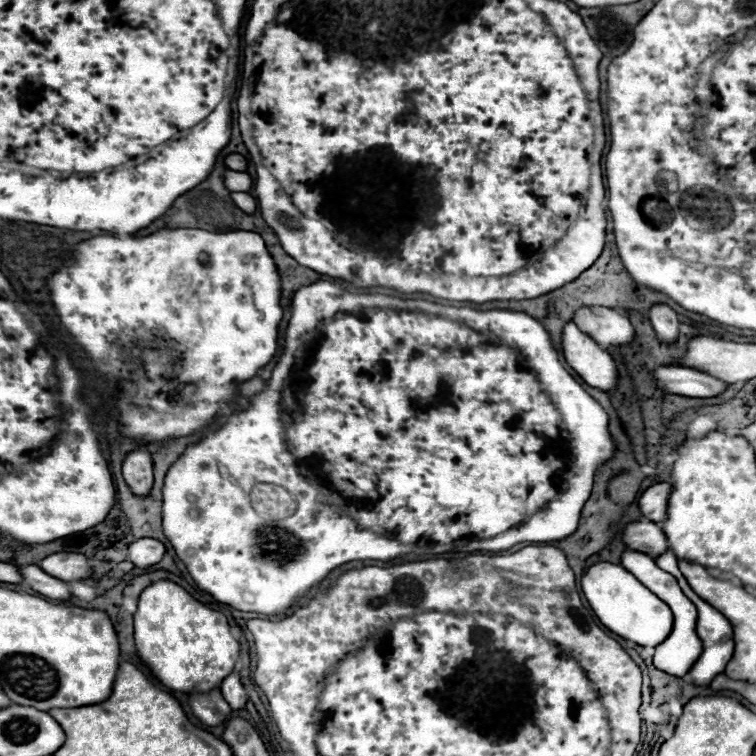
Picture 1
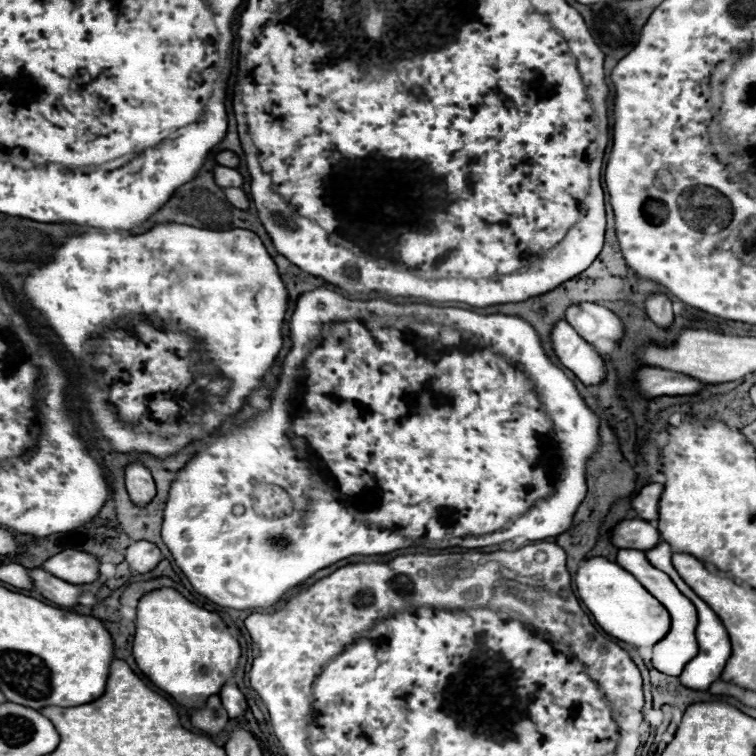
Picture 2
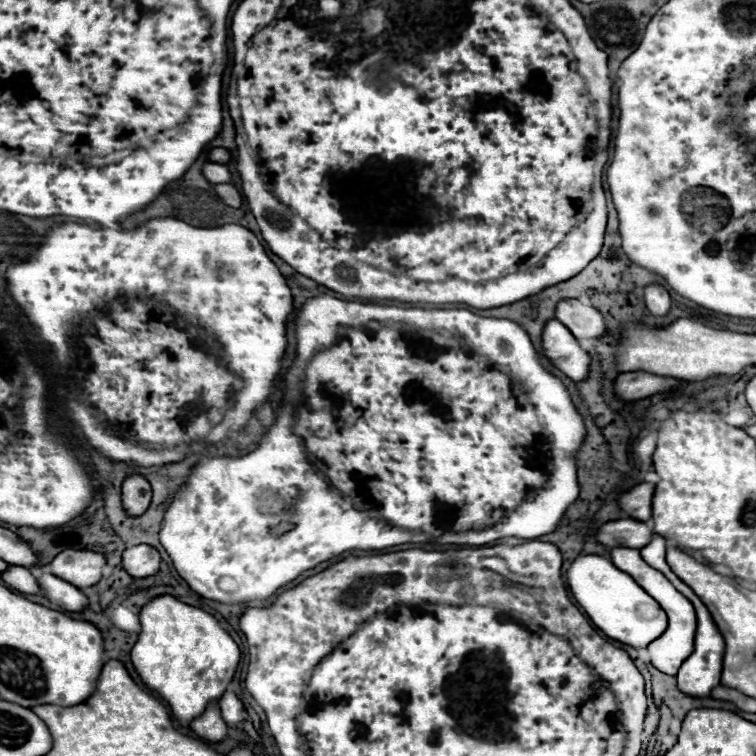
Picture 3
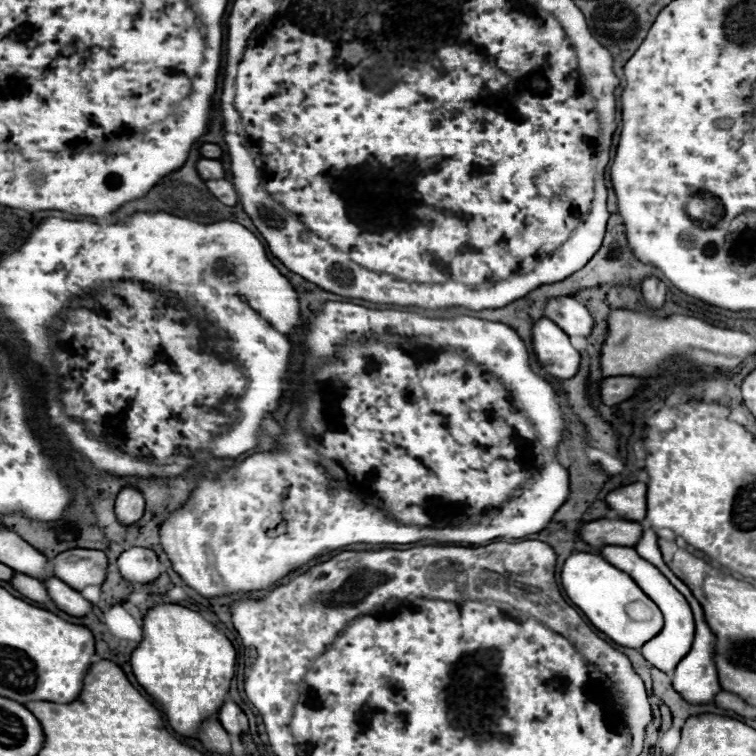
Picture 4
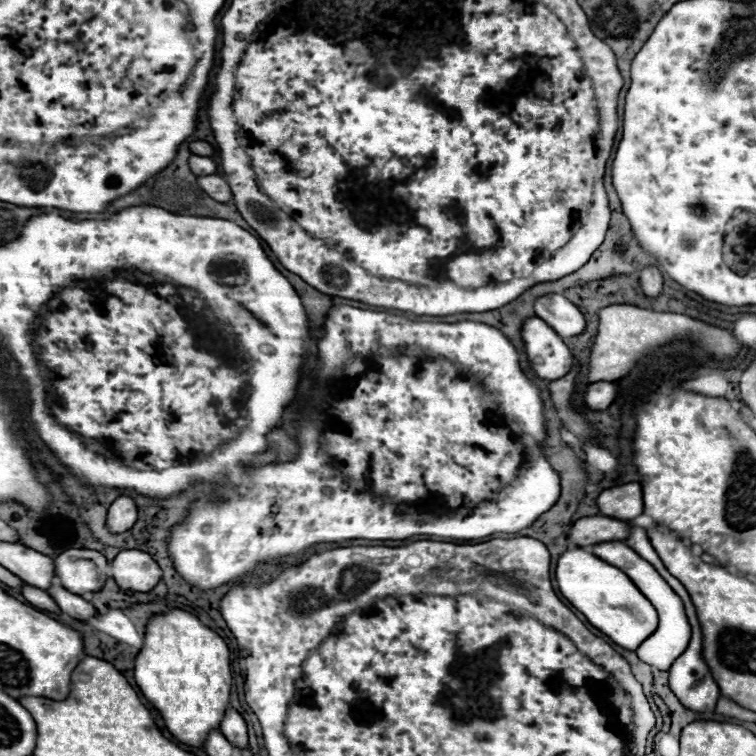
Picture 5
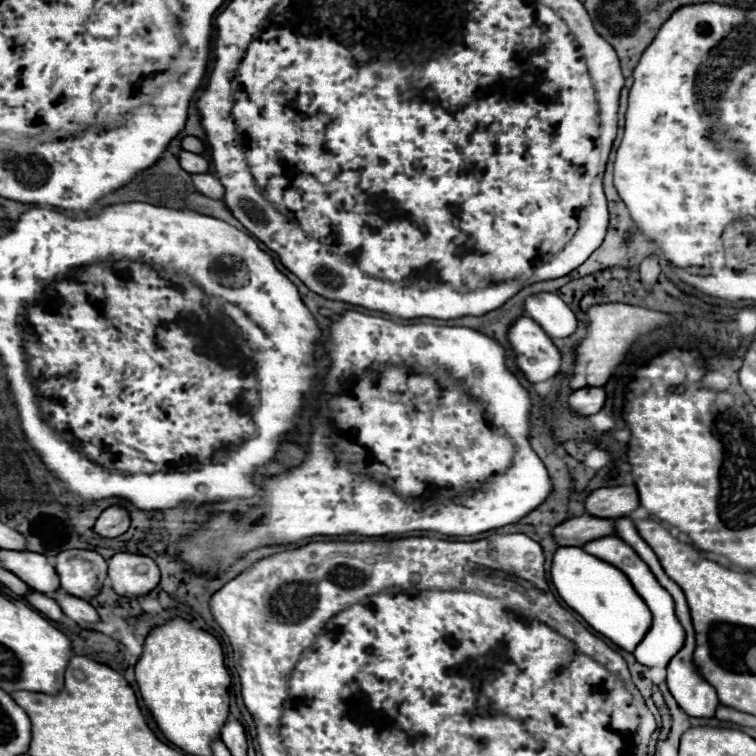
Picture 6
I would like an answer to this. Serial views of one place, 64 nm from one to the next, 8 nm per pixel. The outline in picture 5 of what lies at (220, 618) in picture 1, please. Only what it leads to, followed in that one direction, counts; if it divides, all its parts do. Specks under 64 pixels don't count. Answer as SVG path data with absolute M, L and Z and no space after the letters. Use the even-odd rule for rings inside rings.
M180 608L160 612L146 624L144 646L134 658L134 678L146 700L164 718L166 730L180 742L202 748L208 732L220 726L228 708L230 648L198 616Z

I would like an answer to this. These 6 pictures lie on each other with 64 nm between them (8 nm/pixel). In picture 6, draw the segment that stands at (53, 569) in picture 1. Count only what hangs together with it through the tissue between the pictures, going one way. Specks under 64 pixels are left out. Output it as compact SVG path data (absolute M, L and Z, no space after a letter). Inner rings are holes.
M66 550L56 556L60 588L78 598L92 598L108 576L106 560L92 550Z

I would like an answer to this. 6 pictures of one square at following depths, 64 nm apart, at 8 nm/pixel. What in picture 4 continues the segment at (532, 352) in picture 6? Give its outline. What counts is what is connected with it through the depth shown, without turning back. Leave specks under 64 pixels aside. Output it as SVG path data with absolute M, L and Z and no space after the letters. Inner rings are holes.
M542 318L534 326L534 354L538 364L556 378L572 378L580 370L580 352L570 344L566 332L548 318Z

